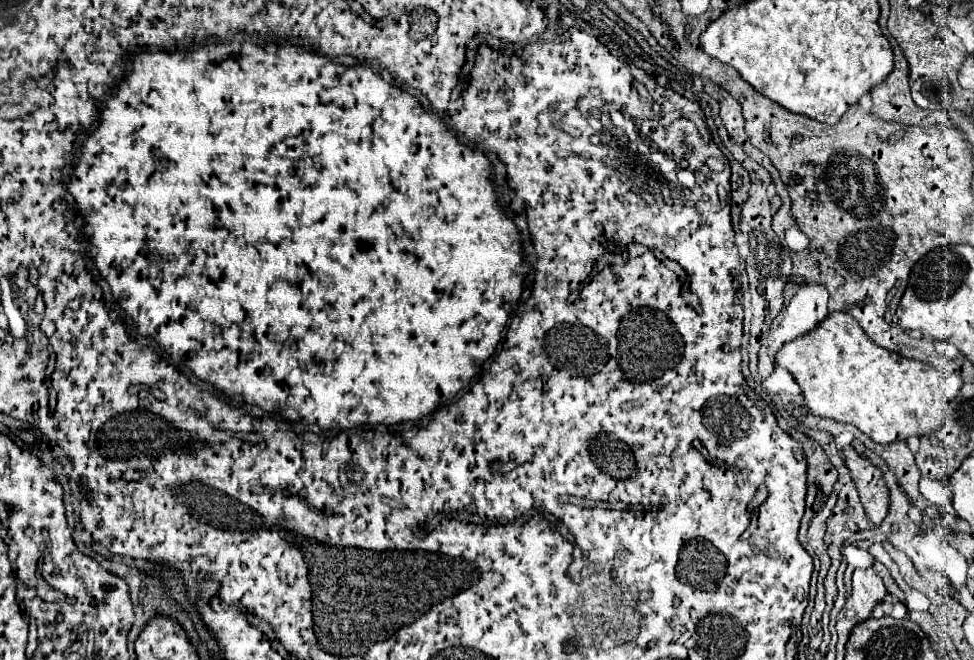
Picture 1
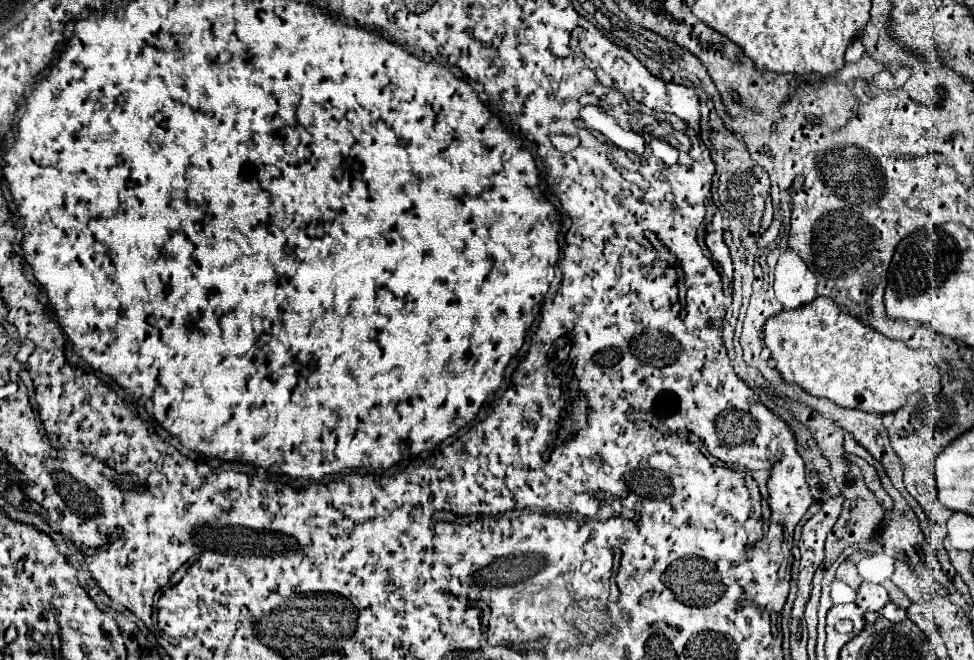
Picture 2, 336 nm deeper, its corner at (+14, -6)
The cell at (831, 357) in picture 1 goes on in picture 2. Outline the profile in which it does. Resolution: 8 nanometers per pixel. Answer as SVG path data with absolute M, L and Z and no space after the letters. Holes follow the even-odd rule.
M816 297L812 303L800 309L782 311L764 323L764 345L770 349L776 369L786 383L794 383L814 397L824 397L838 407L870 411L870 413L894 413L904 407L908 395L928 385L932 377L938 379L938 367L926 349L910 349L902 341L892 341L878 331L866 327L856 317L844 313L832 299Z

